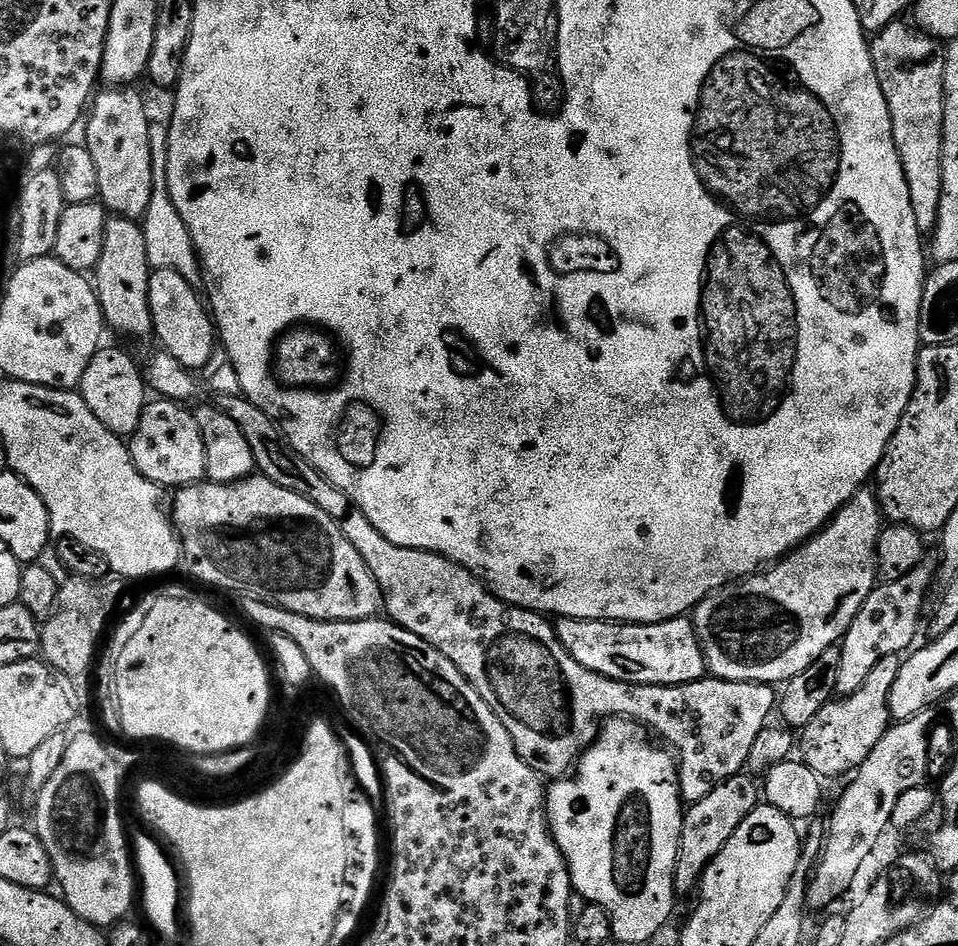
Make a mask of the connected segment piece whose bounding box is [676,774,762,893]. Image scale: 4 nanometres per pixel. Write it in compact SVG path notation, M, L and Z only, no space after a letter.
M748 774L731 776L729 780L724 780L722 786L718 786L714 790L710 790L710 794L706 794L706 798L702 798L702 802L691 805L684 813L684 825L682 826L682 838L678 846L678 858L676 859L676 887L681 893L688 892L697 887L700 883L700 875L706 870L706 866L714 857L722 850L722 846L726 846L726 842L730 842L730 834L734 834L734 830L738 830L738 826L742 826L742 822L756 809L757 804L761 803L762 792L752 780L753 777Z

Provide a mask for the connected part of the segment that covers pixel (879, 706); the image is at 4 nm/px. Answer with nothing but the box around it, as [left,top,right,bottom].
[798,656,902,778]

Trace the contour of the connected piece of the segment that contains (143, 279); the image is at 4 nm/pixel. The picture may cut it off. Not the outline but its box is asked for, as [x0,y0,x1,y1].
[94,215,152,340]

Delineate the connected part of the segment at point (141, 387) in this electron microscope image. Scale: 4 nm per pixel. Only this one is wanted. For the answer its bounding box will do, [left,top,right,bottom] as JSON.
[78,347,146,438]

